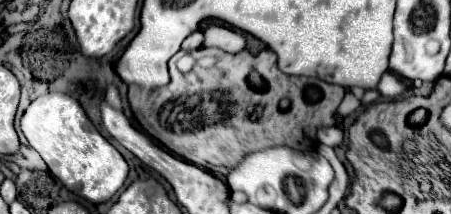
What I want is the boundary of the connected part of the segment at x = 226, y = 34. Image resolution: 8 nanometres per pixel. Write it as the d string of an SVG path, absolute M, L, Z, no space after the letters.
M208 25L204 27L204 47L218 47L228 53L240 53L246 49L246 39L242 33L232 31L230 27L222 25Z

